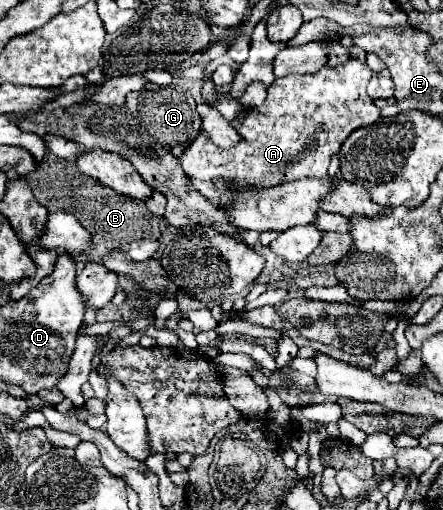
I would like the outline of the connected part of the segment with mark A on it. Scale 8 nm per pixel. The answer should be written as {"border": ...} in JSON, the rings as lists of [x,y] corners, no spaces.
{"border":[[[347,62],[345,66],[337,68],[337,72],[317,72],[317,74],[291,74],[285,78],[277,78],[269,86],[267,100],[256,108],[251,108],[245,112],[241,120],[241,128],[237,134],[241,136],[241,142],[235,144],[233,148],[219,148],[211,142],[209,134],[201,130],[197,138],[189,144],[189,148],[183,150],[179,156],[179,164],[183,166],[185,174],[191,178],[195,190],[199,190],[215,208],[221,208],[225,204],[225,196],[215,190],[213,180],[229,180],[229,184],[237,184],[239,188],[267,188],[267,186],[277,186],[283,182],[291,182],[297,178],[325,178],[329,160],[335,156],[345,142],[345,138],[365,126],[373,124],[375,120],[381,118],[379,108],[367,94],[367,84],[371,80],[371,70],[367,68],[365,62]]]}

